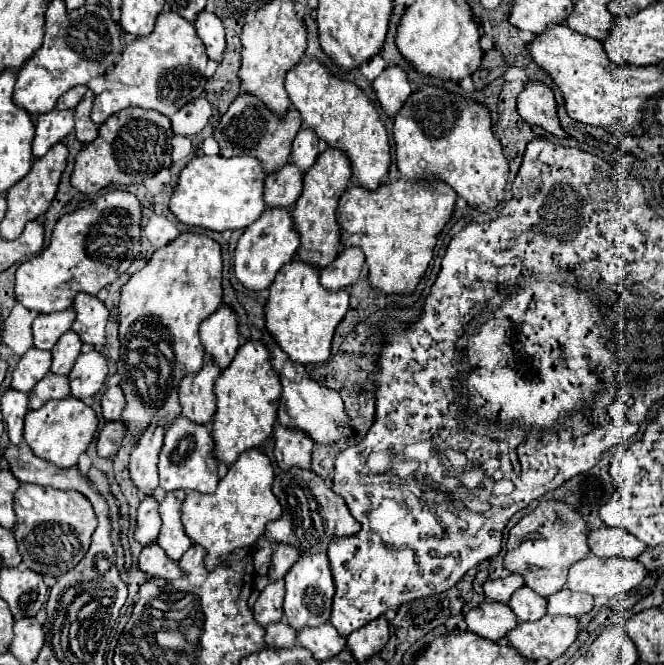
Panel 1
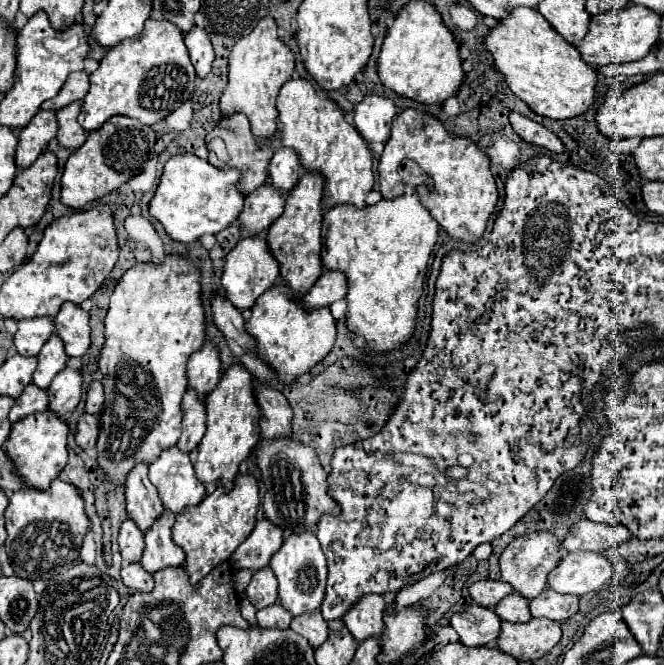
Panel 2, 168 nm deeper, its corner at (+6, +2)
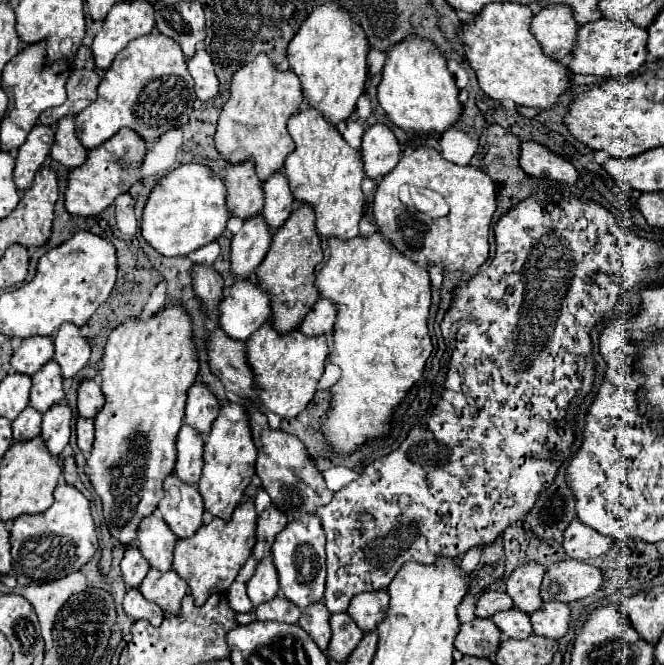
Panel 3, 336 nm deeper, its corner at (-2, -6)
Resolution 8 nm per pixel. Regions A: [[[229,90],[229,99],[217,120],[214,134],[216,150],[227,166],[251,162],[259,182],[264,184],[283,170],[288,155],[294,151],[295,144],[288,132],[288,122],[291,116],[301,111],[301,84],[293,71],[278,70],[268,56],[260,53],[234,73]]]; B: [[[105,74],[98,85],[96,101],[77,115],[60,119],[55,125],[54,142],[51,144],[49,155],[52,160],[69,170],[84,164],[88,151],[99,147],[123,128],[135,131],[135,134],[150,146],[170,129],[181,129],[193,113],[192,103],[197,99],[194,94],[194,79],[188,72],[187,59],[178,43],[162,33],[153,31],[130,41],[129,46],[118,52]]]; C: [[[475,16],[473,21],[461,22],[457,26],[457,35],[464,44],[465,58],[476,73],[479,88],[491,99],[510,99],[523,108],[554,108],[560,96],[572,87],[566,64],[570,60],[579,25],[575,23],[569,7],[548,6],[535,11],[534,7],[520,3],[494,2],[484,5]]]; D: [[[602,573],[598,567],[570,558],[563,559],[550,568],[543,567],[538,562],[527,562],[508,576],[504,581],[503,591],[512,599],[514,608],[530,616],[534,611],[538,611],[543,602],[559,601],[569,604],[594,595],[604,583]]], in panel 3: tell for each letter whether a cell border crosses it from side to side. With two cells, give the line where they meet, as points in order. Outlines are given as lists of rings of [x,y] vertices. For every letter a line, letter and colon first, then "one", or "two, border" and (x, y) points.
A: one
B: two, border (75, 116), (73, 123), (77, 139), (87, 151)
C: two, border (535, 11), (529, 20), (529, 32), (548, 57), (565, 65)
D: two, border (547, 568), (539, 586), (539, 595), (543, 601)

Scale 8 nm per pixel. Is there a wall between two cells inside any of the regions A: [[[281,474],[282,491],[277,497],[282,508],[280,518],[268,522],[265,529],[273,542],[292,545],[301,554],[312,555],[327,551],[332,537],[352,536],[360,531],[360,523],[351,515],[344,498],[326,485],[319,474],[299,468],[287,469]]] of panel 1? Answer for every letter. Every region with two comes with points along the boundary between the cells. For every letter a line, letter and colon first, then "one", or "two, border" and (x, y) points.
A: one

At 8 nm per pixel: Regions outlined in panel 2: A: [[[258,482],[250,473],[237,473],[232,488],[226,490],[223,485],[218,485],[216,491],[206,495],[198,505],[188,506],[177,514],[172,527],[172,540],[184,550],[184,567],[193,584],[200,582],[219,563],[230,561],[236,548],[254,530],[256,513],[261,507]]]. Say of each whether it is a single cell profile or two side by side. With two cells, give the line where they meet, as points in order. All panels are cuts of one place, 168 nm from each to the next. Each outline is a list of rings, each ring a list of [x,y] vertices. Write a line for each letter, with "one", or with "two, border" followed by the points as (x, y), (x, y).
A: one

